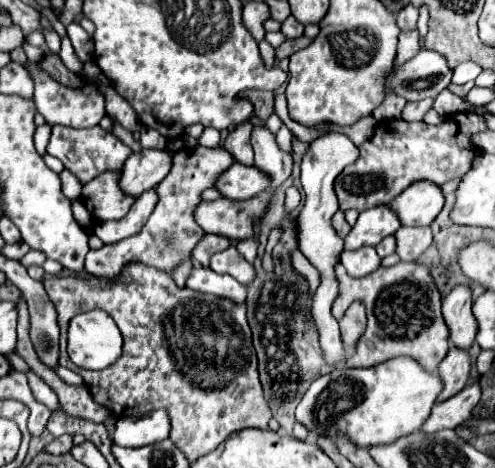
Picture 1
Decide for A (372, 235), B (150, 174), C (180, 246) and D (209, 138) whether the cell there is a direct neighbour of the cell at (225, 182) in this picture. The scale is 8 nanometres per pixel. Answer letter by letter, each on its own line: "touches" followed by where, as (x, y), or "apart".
A: apart
B: apart
C: touches (222, 172)
D: apart

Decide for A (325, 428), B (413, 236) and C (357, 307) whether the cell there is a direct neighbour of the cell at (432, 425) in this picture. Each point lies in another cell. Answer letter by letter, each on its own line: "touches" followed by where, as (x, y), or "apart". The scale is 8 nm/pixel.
A: touches (426, 418)
B: apart
C: apart

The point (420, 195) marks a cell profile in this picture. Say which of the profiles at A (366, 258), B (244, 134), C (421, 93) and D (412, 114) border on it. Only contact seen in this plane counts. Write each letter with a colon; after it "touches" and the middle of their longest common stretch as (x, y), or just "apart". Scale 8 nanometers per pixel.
A: apart
B: apart
C: apart
D: apart

